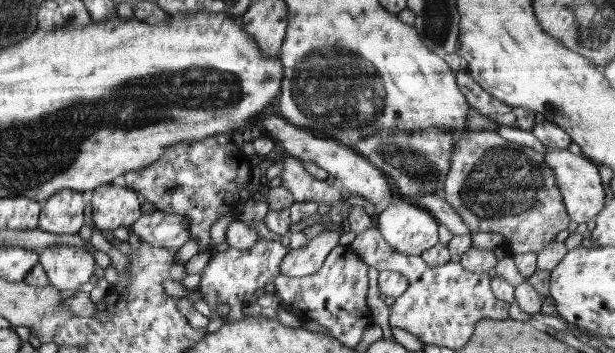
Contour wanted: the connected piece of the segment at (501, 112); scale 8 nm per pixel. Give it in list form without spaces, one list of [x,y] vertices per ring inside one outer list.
[[[467,67],[456,72],[456,83],[468,103],[497,124],[520,130],[532,130],[535,123],[535,111],[523,107],[513,107],[488,95],[471,76]]]

